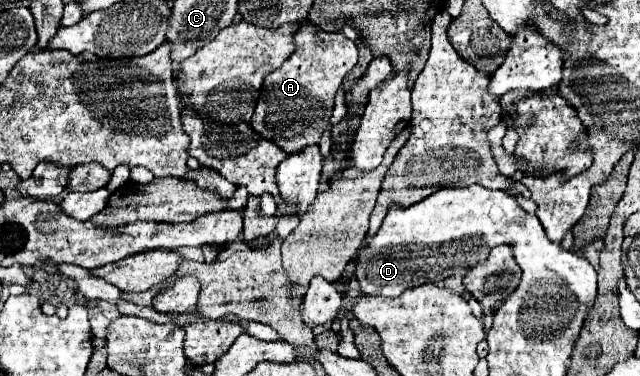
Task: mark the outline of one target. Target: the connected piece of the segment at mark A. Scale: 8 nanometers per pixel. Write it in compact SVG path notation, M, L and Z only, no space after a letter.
M304 22L294 34L294 52L272 74L264 78L260 98L250 126L264 138L276 142L286 154L300 152L308 144L318 144L322 130L334 110L334 94L342 86L344 76L358 62L358 46L342 32L324 32Z

